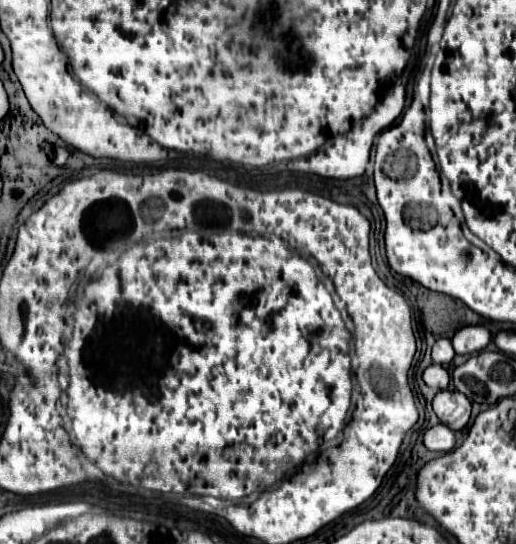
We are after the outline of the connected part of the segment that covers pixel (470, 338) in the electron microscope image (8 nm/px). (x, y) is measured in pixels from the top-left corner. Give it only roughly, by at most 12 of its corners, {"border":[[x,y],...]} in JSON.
{"border":[[465,326],[451,338],[457,354],[485,350],[491,334],[485,326]]}

